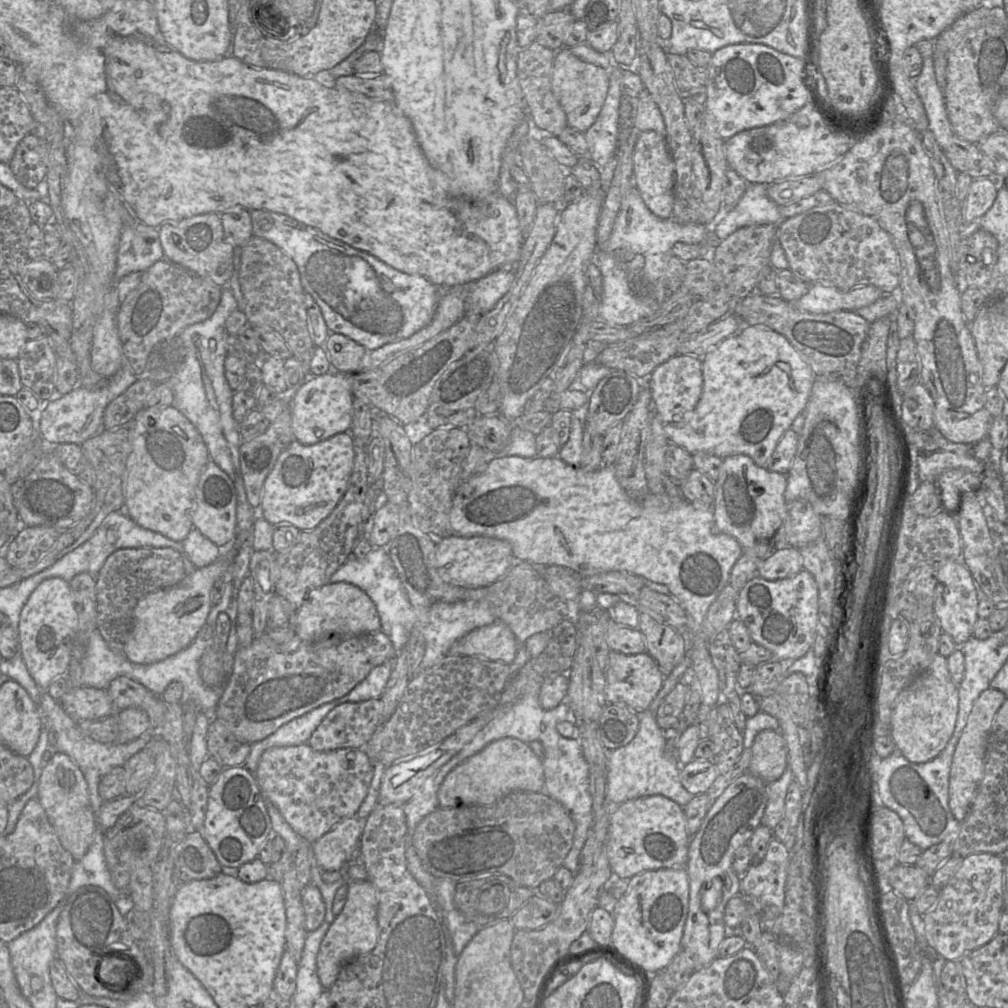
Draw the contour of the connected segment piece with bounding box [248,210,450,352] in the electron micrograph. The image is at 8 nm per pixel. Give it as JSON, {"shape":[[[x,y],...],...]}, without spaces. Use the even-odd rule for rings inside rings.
{"shape":[[[248,210],[252,236],[276,245],[296,264],[301,284],[318,305],[330,333],[342,334],[365,348],[367,352],[386,344],[406,339],[428,325],[441,296],[450,287],[441,287],[419,275],[400,272],[371,254],[354,249],[320,230],[287,215],[267,210]]]}

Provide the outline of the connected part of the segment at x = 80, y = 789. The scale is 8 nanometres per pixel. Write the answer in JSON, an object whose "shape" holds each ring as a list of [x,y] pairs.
{"shape":[[[55,752],[42,770],[37,798],[44,808],[63,848],[79,861],[93,842],[95,815],[89,801],[88,786],[75,762],[65,753]]]}

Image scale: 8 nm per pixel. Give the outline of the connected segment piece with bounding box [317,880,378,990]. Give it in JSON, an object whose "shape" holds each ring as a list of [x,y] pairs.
{"shape":[[[349,881],[347,899],[324,936],[317,954],[317,974],[325,990],[336,981],[342,967],[351,960],[370,953],[377,944],[378,924],[376,890],[368,881]]]}

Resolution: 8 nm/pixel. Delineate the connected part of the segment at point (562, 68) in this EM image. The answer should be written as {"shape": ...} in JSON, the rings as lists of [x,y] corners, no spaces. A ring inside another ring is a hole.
{"shape":[[[569,48],[555,51],[551,73],[553,95],[562,107],[567,126],[581,133],[590,128],[604,103],[609,86],[609,71],[574,56]]]}

